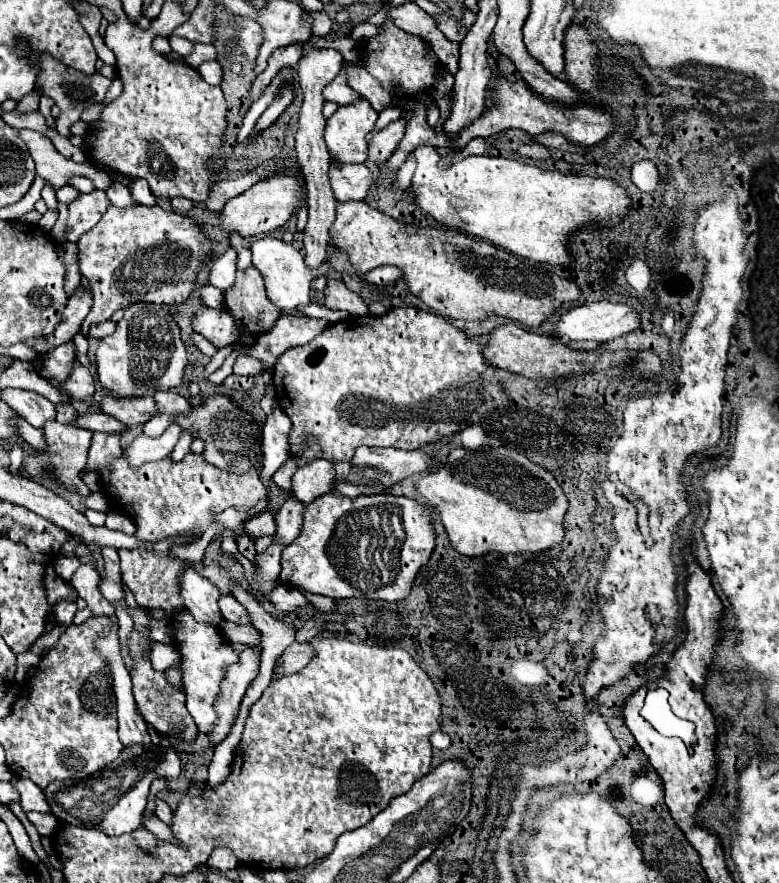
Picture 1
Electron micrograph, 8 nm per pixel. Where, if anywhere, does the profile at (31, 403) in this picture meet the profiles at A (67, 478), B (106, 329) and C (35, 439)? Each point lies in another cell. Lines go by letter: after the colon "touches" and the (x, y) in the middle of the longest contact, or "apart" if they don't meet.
A: touches (48, 421)
B: apart
C: touches (28, 423)

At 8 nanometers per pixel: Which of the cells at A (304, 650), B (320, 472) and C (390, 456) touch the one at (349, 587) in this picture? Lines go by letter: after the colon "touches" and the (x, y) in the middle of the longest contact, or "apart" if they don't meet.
A: apart
B: touches (319, 495)
C: touches (358, 495)

